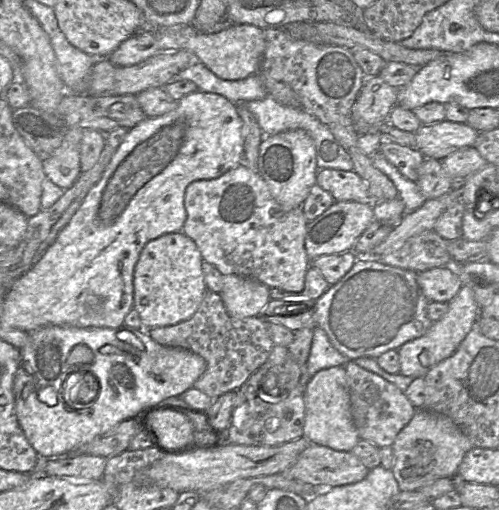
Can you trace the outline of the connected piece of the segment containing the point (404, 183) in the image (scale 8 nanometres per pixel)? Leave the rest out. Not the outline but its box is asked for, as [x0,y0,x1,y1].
[370,151,427,212]

